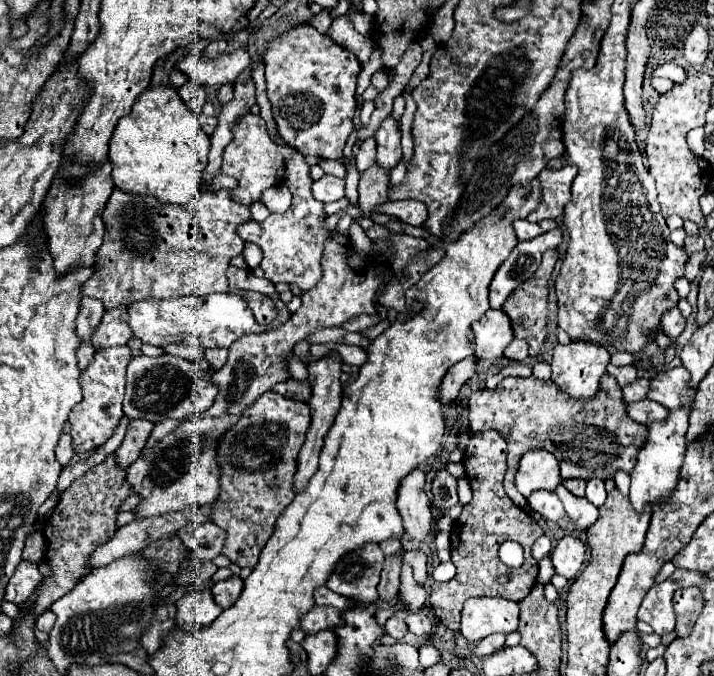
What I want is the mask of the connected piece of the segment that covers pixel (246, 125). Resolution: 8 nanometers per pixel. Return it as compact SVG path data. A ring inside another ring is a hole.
M247 113L247 117L243 117L243 121L239 121L239 125L235 127L235 133L233 133L233 141L223 151L223 169L221 171L225 175L237 177L239 185L233 189L233 197L243 203L249 203L249 205L259 201L261 193L267 187L279 185L283 181L285 159L277 151L277 145L271 141L261 115Z

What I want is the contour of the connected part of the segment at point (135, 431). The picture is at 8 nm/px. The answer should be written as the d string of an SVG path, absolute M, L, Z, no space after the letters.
M133 419L129 423L129 429L125 433L125 439L121 443L121 447L117 449L117 461L123 467L129 467L131 461L135 461L135 457L143 451L145 441L149 439L153 429L151 421L143 421L143 419Z

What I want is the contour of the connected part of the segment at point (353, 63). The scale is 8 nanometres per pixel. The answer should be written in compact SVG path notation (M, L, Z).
M299 25L271 41L265 55L265 77L279 135L303 155L341 159L343 145L353 131L359 71L361 65L351 51L311 25Z

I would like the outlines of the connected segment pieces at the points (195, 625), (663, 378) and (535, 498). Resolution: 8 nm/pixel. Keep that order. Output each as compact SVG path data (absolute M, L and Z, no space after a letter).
M197 587L177 601L175 621L181 629L189 633L197 633L209 627L219 615L221 615L221 609L215 605L211 597L211 589Z
M675 367L671 371L665 371L665 373L659 373L659 375L653 377L651 393L647 397L661 403L663 407L667 407L671 411L677 411L677 409L683 407L681 393L685 393L685 391L691 393L693 403L695 403L697 389L689 387L689 383L691 383L691 375L687 373L687 369L685 367Z
M539 489L539 491L533 491L529 495L529 507L537 513L541 513L545 519L551 519L551 521L559 521L563 515L565 515L565 509L559 501L559 497L553 493L553 491L545 491L545 489Z

